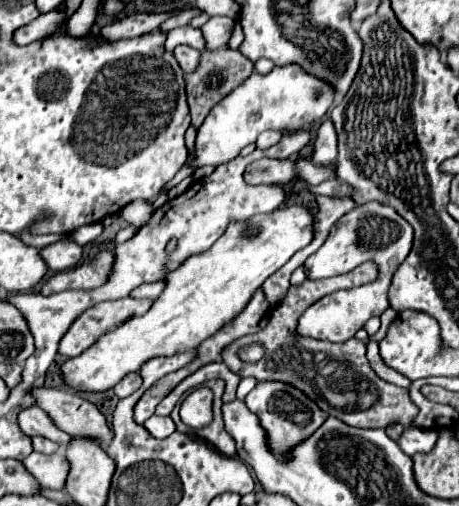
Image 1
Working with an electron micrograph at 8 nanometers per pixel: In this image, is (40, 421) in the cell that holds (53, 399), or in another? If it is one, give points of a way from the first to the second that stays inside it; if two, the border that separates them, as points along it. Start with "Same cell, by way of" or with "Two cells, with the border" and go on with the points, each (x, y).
Two cells, with the border (38, 406), (47, 412), (47, 415), (51, 417), (57, 427), (60, 427), (74, 438)

